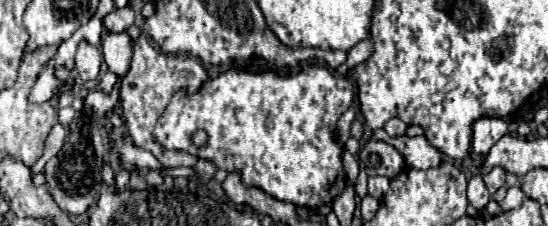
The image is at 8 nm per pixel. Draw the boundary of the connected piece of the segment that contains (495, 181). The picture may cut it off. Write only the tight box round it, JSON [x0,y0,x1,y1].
[484,168,506,194]

